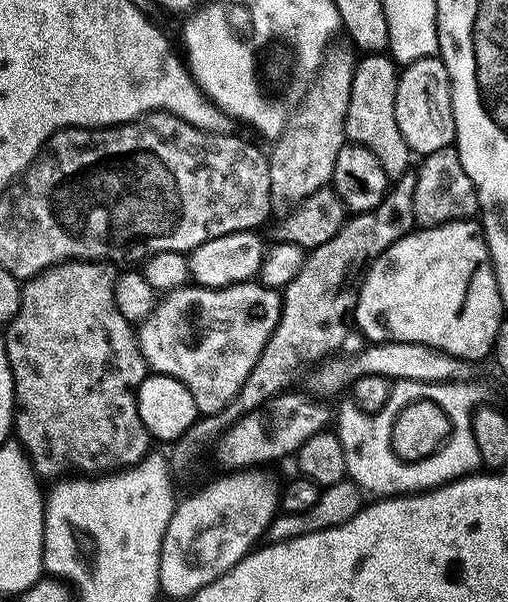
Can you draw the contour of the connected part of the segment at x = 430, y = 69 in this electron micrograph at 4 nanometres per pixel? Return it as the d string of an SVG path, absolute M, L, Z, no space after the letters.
M442 58L419 60L400 74L397 85L397 125L401 125L401 137L412 153L426 157L441 153L441 149L455 147L455 114L453 113L453 89L449 69Z

